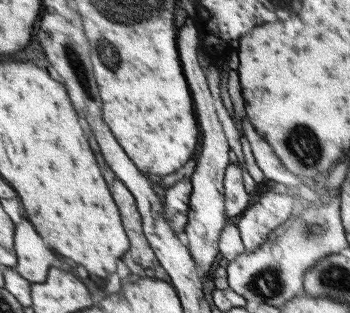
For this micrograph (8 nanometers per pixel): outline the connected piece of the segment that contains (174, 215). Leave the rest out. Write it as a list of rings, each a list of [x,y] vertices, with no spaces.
[[[189,179],[166,188],[164,214],[172,225],[172,229],[181,235],[188,224],[191,192],[192,184]]]

